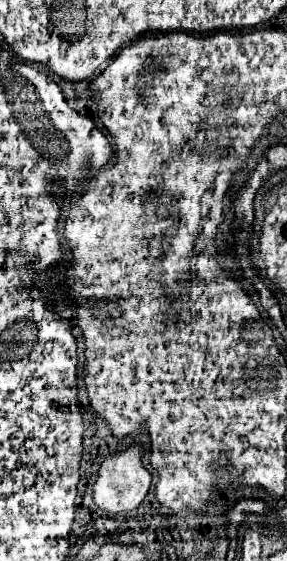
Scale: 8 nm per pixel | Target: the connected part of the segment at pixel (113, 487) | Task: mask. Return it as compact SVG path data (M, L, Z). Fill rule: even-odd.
M134 445L130 449L120 451L118 455L112 455L110 459L106 459L102 463L96 485L94 485L94 501L100 509L104 509L108 513L136 509L142 503L142 499L146 497L146 493L150 489L150 481L152 481L152 475L142 465L142 449L140 449L140 445Z

